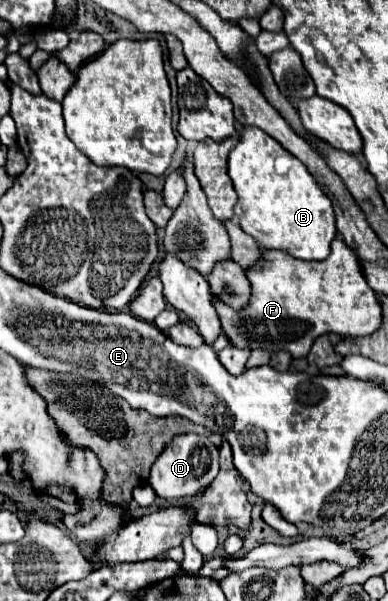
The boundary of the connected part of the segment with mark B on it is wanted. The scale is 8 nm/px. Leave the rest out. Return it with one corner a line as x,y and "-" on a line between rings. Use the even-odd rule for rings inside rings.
256,127
240,129
238,145
228,155
228,175
238,193
234,213
244,233
254,237
262,249
280,249
296,259
322,261
328,257
330,243
336,237
332,203
298,159
292,157
286,175
276,173
274,161
278,155
292,157
268,133

